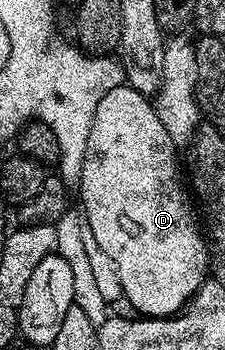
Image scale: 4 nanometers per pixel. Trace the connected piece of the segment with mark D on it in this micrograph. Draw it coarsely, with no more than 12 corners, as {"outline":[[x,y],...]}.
{"outline":[[154,102],[95,107],[88,236],[147,317],[184,310],[207,241]]}

